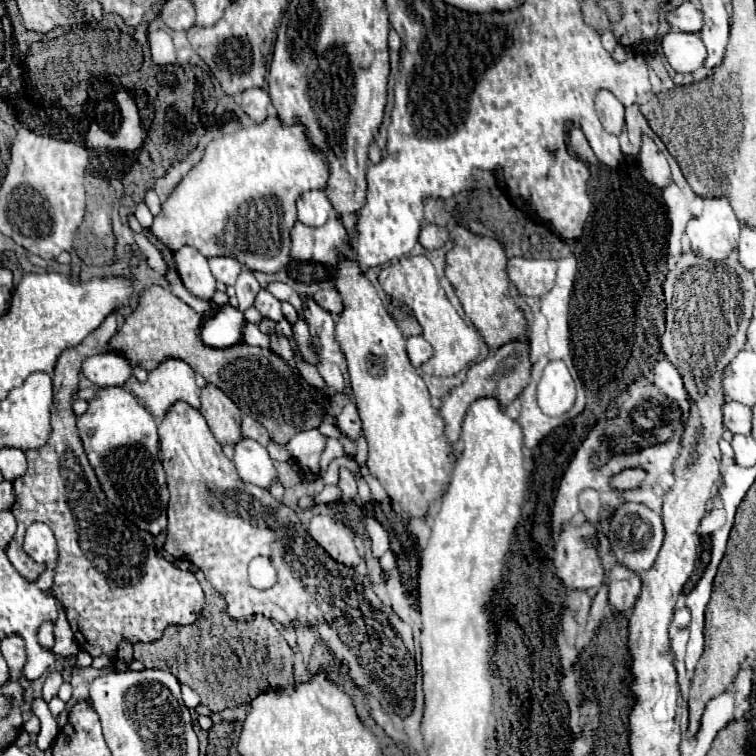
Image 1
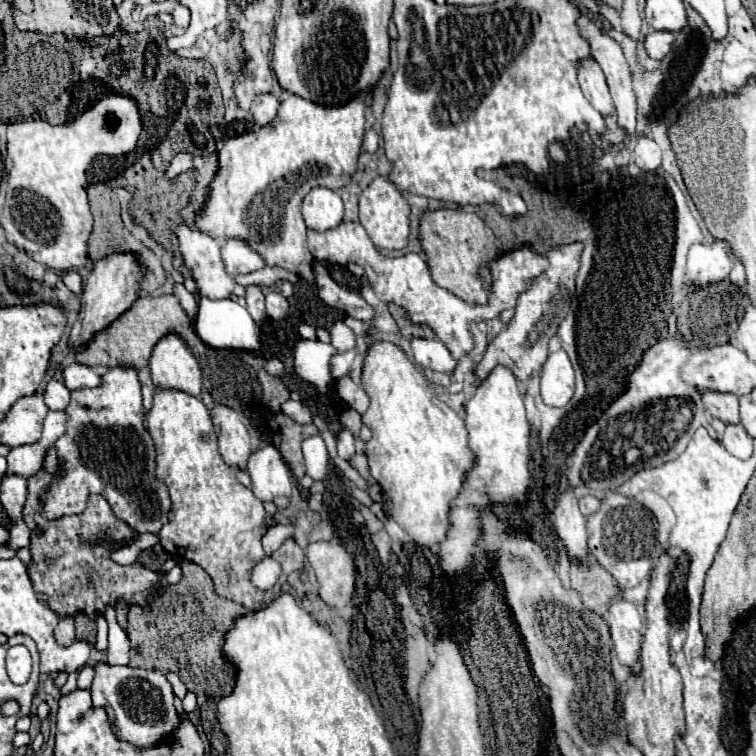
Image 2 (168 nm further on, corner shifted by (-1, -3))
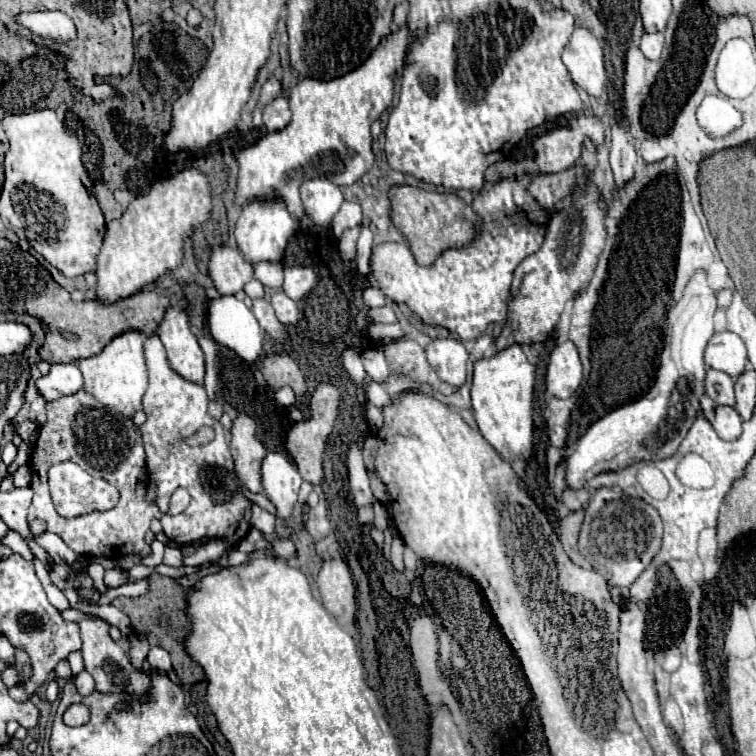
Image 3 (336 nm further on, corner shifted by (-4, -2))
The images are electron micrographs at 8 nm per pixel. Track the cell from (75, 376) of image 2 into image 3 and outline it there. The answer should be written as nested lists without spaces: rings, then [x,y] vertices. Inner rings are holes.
[[[51,364],[51,370],[35,380],[35,390],[47,402],[81,390],[83,376],[75,364]]]

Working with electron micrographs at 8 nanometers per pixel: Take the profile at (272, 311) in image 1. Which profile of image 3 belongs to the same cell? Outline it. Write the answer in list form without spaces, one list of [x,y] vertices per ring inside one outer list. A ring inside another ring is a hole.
[[[277,292],[271,296],[271,304],[275,308],[277,318],[283,324],[295,324],[299,320],[299,308],[297,302],[293,302],[285,292]]]

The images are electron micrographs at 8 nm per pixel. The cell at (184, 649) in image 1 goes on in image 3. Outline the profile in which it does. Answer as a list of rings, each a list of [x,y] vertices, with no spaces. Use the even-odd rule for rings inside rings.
[[[151,574],[147,594],[137,596],[137,598],[119,596],[111,604],[131,618],[131,630],[135,630],[137,634],[145,634],[145,638],[149,640],[151,646],[161,646],[169,652],[177,678],[179,678],[179,662],[181,662],[181,684],[183,686],[191,686],[195,682],[205,680],[203,670],[183,652],[181,640],[189,634],[191,624],[189,624],[189,616],[183,612],[183,608],[185,608],[185,590],[173,578]],[[145,608],[147,608],[147,612],[145,612]]]

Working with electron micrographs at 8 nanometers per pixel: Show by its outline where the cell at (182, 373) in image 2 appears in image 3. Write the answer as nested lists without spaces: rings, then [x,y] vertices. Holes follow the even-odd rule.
[[[185,298],[165,310],[165,316],[157,326],[157,334],[167,350],[173,370],[185,376],[187,380],[197,380],[197,384],[203,384],[205,376],[203,350],[199,348],[197,338],[191,332]]]

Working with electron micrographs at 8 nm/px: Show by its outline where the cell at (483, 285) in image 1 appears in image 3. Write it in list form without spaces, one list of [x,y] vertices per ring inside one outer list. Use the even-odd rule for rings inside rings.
[[[391,186],[389,200],[391,200],[391,220],[407,238],[409,248],[421,266],[433,264],[433,260],[445,248],[465,246],[475,236],[473,226],[477,222],[477,216],[473,216],[469,204],[465,204],[457,194],[441,194],[413,186]]]

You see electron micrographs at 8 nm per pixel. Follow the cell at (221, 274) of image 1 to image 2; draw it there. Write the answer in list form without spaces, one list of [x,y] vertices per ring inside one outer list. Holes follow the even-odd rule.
[[[230,239],[222,245],[222,261],[224,261],[226,273],[232,277],[254,273],[264,267],[262,257],[258,257],[258,253],[254,253],[246,245],[246,241],[238,241],[238,239]]]

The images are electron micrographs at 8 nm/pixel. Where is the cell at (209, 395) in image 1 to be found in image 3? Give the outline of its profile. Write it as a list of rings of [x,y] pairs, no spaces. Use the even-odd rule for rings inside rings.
[[[239,414],[239,418],[233,422],[229,448],[233,454],[235,472],[237,472],[237,478],[241,480],[241,484],[251,494],[263,492],[261,462],[267,456],[267,448],[257,440],[255,422],[249,416]]]

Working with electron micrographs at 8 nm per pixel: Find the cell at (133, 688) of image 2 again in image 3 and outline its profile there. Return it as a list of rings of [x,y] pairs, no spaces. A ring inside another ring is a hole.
[[[69,608],[63,612],[63,618],[67,622],[77,622],[79,632],[81,632],[81,656],[85,662],[85,670],[93,676],[97,684],[97,692],[109,694],[109,692],[129,692],[129,694],[145,694],[149,690],[149,678],[141,670],[135,670],[129,662],[129,656],[121,650],[121,646],[109,636],[109,622],[103,618],[91,614],[91,612],[81,612],[75,608]]]

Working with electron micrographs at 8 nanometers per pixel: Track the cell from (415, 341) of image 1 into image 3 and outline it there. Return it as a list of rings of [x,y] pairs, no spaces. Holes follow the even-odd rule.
[[[439,338],[433,340],[427,348],[427,360],[439,374],[439,378],[453,388],[461,388],[465,384],[465,364],[467,350],[461,340],[455,338]]]

